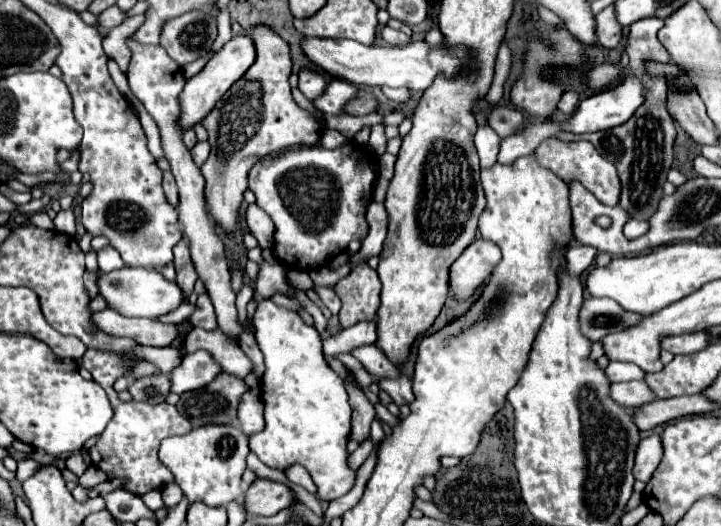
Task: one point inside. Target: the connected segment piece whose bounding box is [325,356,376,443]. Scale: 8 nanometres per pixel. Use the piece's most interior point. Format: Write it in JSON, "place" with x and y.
{"place":[362,411]}

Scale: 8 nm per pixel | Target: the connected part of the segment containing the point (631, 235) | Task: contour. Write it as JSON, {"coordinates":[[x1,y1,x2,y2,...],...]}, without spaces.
{"coordinates":[[630,219,626,225,624,225,624,235,628,239,636,239,640,235,644,235,648,231,648,223,646,221,638,221,638,219]]}

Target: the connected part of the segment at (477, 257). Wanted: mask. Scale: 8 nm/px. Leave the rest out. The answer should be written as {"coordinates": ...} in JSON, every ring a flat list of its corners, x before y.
{"coordinates":[[482,237,474,239,474,241,464,249,464,253,456,259,456,263,454,263,452,269,450,269,450,289,452,289,454,297,456,297,456,301,464,301,468,295,472,295,472,291,474,291,482,281,486,281,486,279,490,277,490,271,498,265,498,261,500,261,500,247,498,247,498,245,494,245,492,241,486,241,486,239,482,239]]}

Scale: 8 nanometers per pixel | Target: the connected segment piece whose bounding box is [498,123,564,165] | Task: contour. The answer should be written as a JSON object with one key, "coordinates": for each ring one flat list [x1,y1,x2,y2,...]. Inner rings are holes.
{"coordinates":[[542,123,542,125,526,125,526,129,522,133,516,133,514,137,502,139,500,143,500,155,498,155,498,163,502,165,512,165,516,159,530,155,540,141,554,137,558,133,562,133,564,129,556,127,554,123]]}

